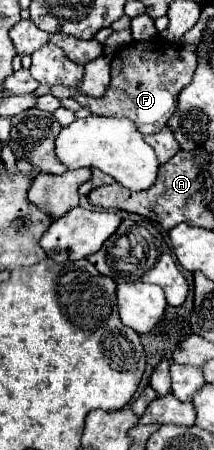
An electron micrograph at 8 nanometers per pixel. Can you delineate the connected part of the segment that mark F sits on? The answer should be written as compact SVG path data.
M134 41L134 43L122 47L114 53L114 57L112 57L112 81L110 81L110 87L108 87L104 97L94 99L94 97L86 97L86 95L74 95L74 99L78 99L82 103L82 107L90 107L94 115L128 117L136 123L136 127L144 135L152 135L152 133L162 131L166 127L168 119L174 115L174 111L178 107L178 95L192 81L194 69L196 69L196 55L190 51L184 51L176 43L172 43L172 45L164 45L164 43L144 45L142 41Z

